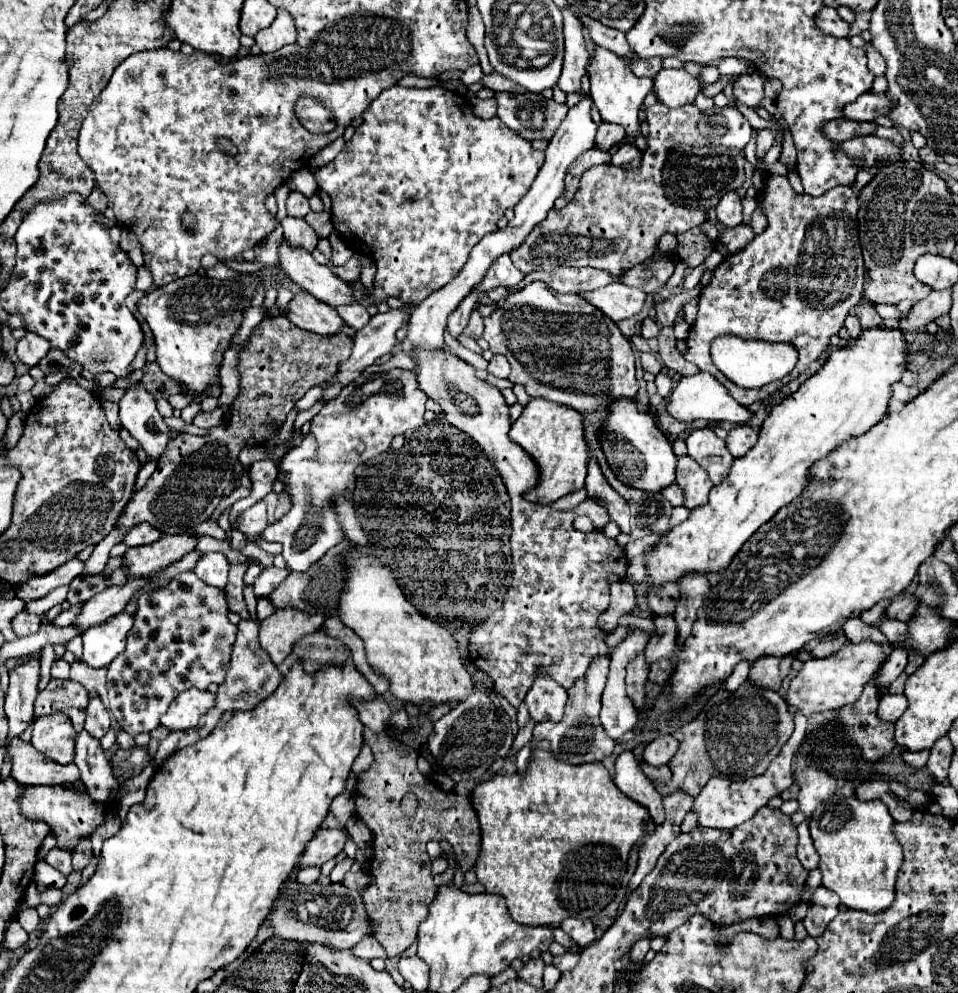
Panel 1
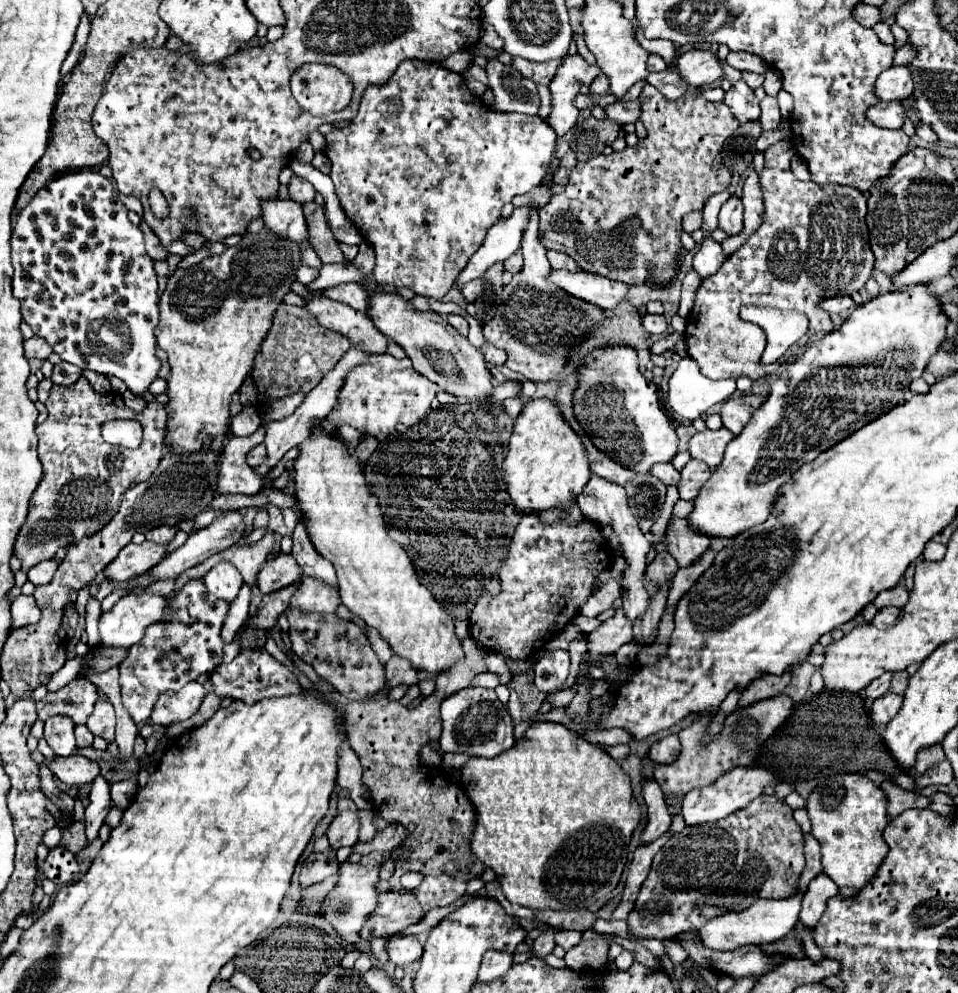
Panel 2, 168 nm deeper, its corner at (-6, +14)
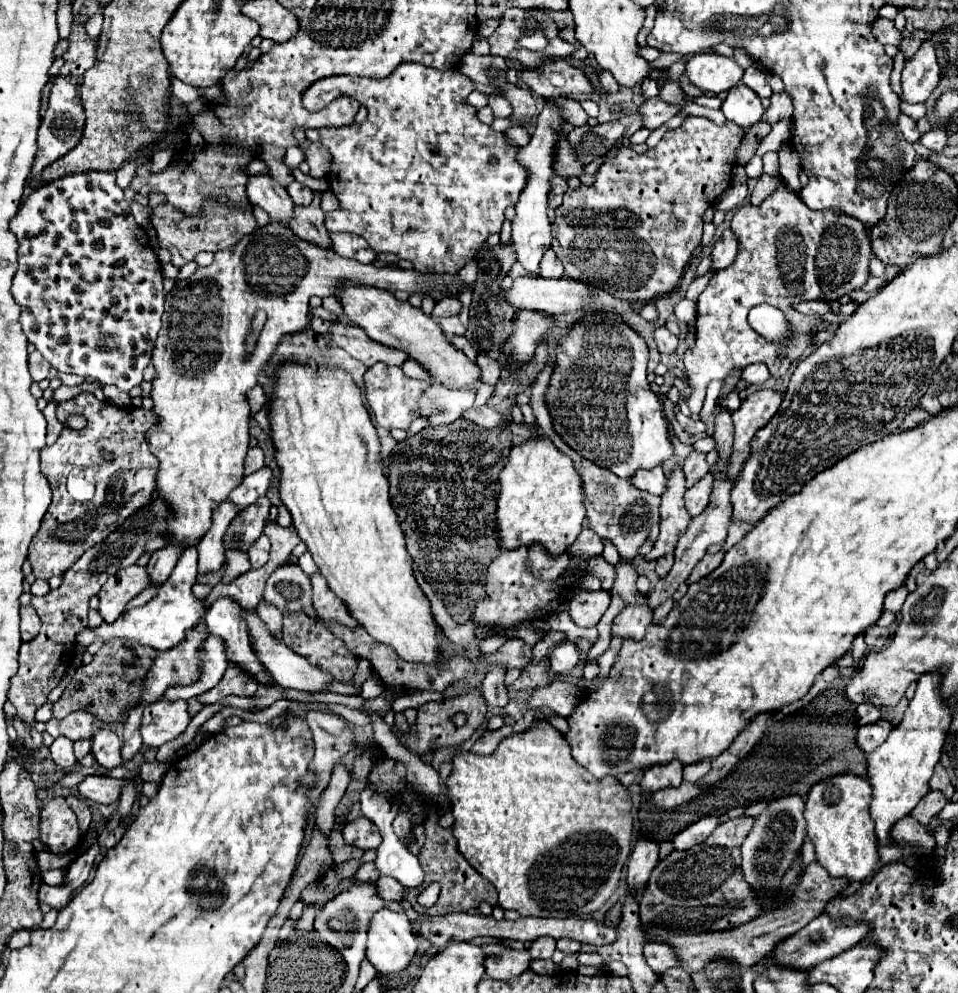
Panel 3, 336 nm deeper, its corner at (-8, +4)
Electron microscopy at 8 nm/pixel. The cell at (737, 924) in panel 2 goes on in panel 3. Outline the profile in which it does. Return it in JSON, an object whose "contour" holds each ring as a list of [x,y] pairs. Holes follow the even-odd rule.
{"contour":[[[645,943],[645,959],[657,975],[661,975],[669,967],[679,965],[673,949],[669,945],[661,945],[661,943]]]}

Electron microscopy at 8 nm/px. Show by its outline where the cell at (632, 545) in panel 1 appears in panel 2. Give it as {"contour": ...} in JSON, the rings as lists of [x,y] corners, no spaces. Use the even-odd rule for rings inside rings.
{"contour":[[[679,499],[673,507],[672,515],[681,518],[688,517],[693,510],[693,507],[693,501],[684,501]]]}

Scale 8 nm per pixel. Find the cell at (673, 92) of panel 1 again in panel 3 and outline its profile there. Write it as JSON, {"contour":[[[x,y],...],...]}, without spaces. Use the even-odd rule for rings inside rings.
{"contour":[[[699,53],[693,55],[687,63],[687,75],[695,87],[703,93],[717,95],[721,91],[729,91],[743,77],[743,67],[737,65],[733,57],[717,55],[717,53]]]}

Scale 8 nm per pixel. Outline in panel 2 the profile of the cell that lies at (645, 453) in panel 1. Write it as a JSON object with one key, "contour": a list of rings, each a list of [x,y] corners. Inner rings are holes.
{"contour":[[[609,347],[595,351],[591,357],[583,359],[585,367],[579,371],[579,389],[573,397],[575,415],[583,425],[585,433],[591,435],[597,449],[613,457],[613,461],[635,473],[649,473],[655,463],[671,463],[679,451],[679,437],[673,423],[659,407],[659,389],[655,383],[647,381],[637,369],[637,355],[631,347]]]}

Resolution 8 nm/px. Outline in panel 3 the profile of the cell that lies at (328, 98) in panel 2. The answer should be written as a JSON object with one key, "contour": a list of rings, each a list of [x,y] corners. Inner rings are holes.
{"contour":[[[401,63],[385,79],[367,79],[367,77],[359,77],[359,75],[335,75],[335,77],[325,77],[325,79],[319,79],[317,83],[313,83],[303,93],[303,107],[307,111],[319,111],[319,109],[327,107],[339,95],[351,95],[351,97],[355,97],[369,111],[369,117],[363,123],[359,123],[357,127],[327,127],[327,129],[319,129],[321,143],[329,149],[329,153],[333,157],[327,181],[329,181],[331,191],[339,199],[339,209],[335,209],[335,211],[331,211],[331,213],[325,215],[325,227],[327,227],[327,231],[329,233],[355,233],[355,235],[363,237],[371,245],[373,251],[395,253],[395,255],[399,255],[399,259],[413,261],[415,269],[421,271],[421,273],[449,273],[449,275],[457,275],[459,269],[467,261],[471,261],[475,257],[475,253],[483,245],[483,241],[491,233],[499,233],[501,231],[505,209],[509,205],[517,203],[519,193],[523,191],[523,187],[527,183],[527,171],[515,161],[517,147],[507,145],[503,133],[495,133],[495,131],[491,131],[489,125],[483,125],[477,119],[477,109],[465,103],[465,97],[473,89],[475,89],[475,85],[471,83],[471,79],[467,79],[463,73],[459,73],[455,69],[437,71],[437,69],[419,65],[419,63]]]}

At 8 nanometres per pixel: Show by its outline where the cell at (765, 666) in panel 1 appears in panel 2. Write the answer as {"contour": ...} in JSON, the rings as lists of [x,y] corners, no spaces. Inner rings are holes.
{"contour":[[[787,671],[785,675],[763,675],[763,677],[757,677],[745,687],[739,705],[749,705],[749,703],[767,699],[767,697],[775,697],[789,685],[789,681],[791,681],[791,671]]]}

